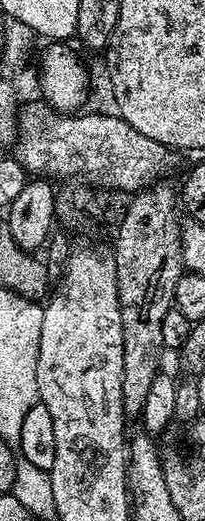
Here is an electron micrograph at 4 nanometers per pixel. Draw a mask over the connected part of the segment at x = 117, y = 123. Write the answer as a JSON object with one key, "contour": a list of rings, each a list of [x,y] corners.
{"contour":[[[45,100],[38,102],[23,101],[17,109],[16,157],[19,164],[26,169],[27,175],[45,176],[55,180],[85,180],[95,187],[111,186],[114,190],[130,190],[137,192],[163,181],[169,170],[174,170],[181,164],[183,155],[169,146],[156,140],[148,140],[144,132],[136,132],[132,124],[128,124],[117,113],[84,114],[71,116],[69,113],[59,113]]]}

